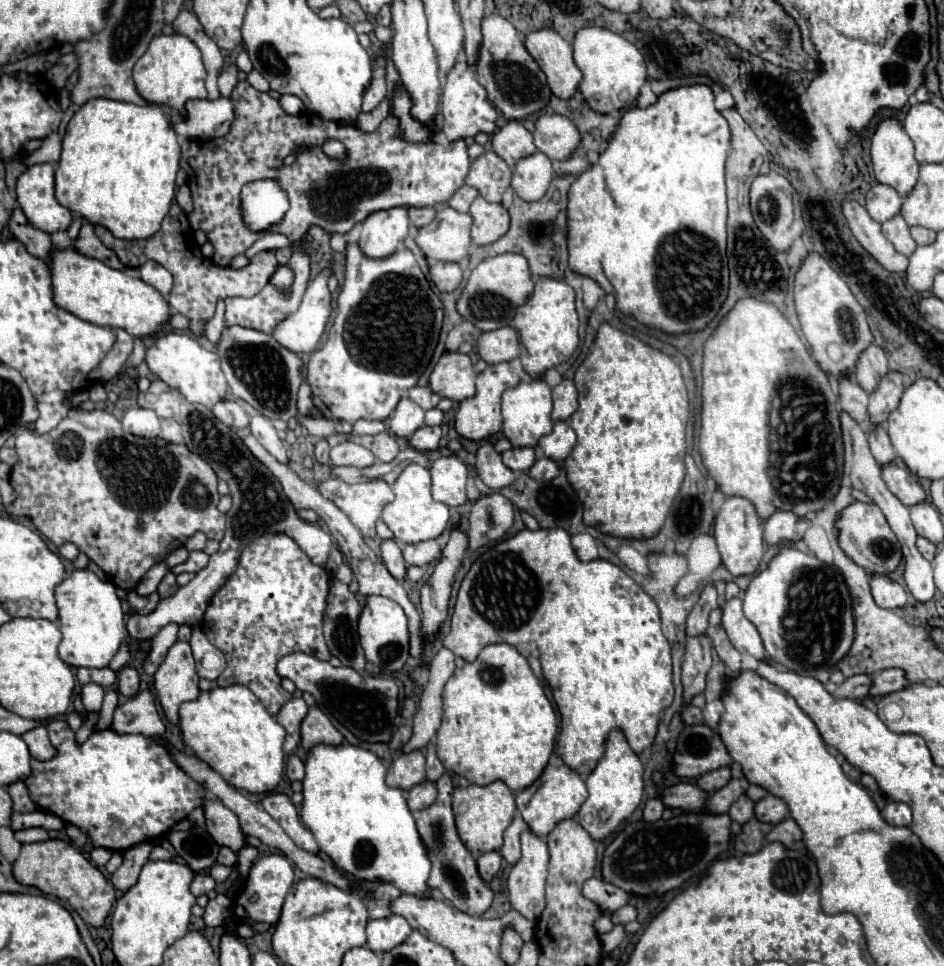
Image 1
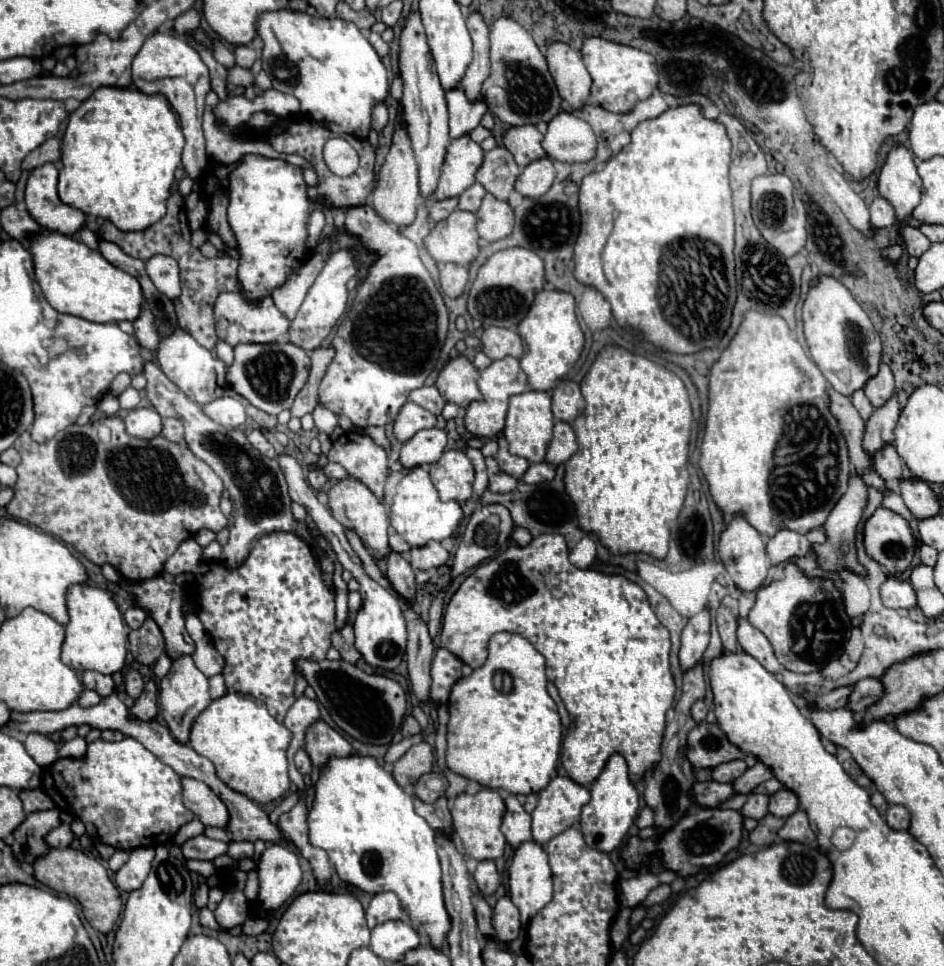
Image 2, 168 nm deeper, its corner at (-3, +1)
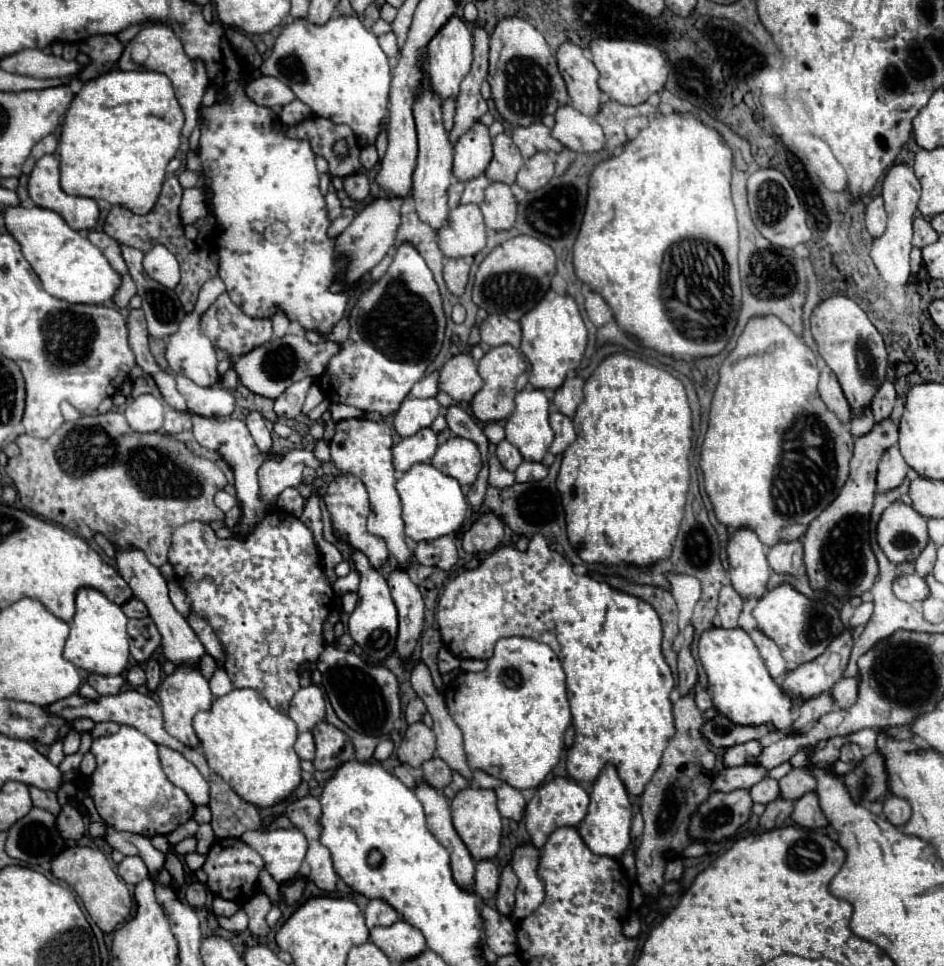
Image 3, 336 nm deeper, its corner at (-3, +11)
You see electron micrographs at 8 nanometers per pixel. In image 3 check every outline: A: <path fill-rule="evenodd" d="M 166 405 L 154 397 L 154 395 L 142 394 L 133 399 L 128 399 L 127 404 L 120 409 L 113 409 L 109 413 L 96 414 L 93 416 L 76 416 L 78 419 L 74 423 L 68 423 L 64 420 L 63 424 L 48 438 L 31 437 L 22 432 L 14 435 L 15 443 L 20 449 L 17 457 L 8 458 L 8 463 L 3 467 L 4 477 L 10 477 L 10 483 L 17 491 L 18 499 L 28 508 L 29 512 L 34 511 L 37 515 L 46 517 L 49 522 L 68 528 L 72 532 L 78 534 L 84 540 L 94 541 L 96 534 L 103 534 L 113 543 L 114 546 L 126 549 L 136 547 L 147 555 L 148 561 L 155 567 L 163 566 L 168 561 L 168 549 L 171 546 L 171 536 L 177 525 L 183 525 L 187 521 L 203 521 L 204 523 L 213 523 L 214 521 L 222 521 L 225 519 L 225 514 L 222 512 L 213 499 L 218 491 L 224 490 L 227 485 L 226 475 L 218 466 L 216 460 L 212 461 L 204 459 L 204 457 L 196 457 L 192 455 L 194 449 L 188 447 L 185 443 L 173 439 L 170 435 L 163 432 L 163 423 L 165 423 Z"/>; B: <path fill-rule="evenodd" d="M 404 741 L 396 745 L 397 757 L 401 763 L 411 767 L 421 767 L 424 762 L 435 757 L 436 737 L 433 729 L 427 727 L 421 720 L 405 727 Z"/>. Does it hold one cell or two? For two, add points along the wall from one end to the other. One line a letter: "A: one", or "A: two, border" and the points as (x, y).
A: two, border (122, 410), (127, 424), (136, 432), (161, 431)
B: one

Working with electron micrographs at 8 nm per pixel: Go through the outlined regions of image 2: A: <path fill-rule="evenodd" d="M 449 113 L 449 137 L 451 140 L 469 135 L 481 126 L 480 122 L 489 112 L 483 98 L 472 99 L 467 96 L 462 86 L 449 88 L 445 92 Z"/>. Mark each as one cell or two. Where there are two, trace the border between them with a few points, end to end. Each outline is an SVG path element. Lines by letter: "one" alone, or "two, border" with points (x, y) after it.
A: one

